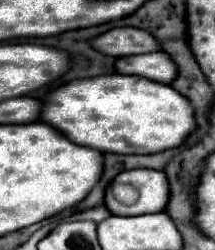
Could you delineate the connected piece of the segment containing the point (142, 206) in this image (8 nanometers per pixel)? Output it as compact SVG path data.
M131 169L119 173L113 181L117 183L129 183L139 189L139 199L133 205L119 203L111 189L105 191L105 207L111 211L111 215L145 215L145 213L157 213L161 205L165 205L165 197L169 197L169 187L165 185L165 173L155 169Z

